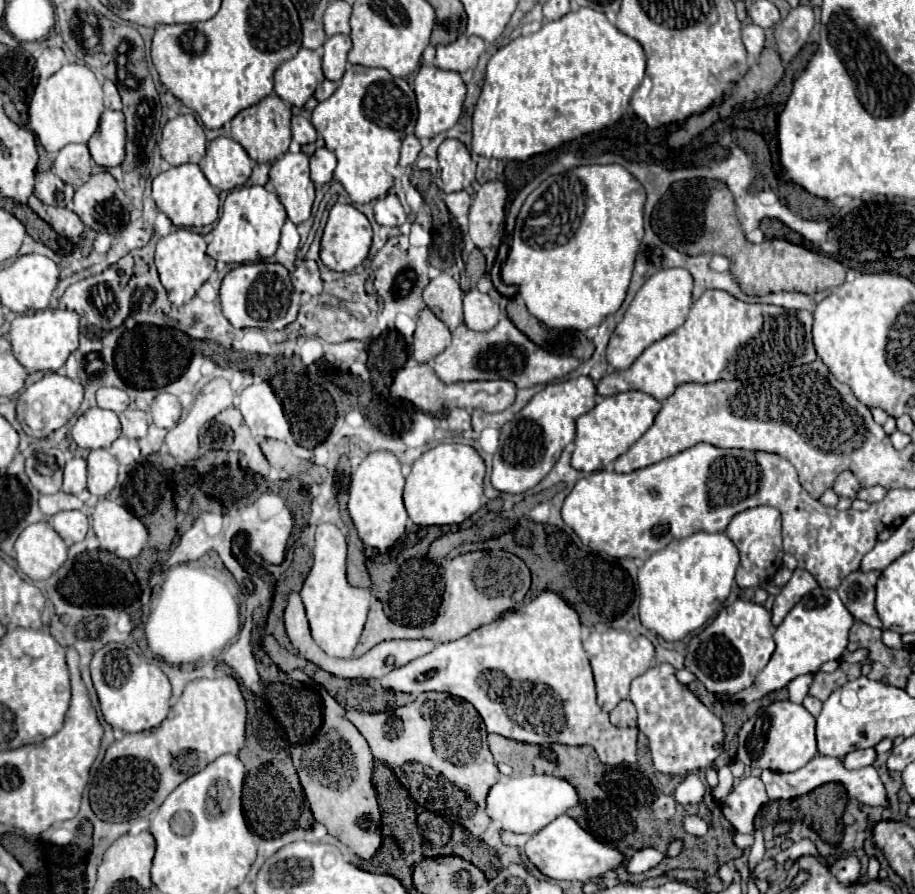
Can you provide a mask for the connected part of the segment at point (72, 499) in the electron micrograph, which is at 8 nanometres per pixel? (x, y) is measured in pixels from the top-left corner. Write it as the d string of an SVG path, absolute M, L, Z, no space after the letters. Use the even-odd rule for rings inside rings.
M58 491L54 495L40 495L40 509L46 515L56 515L60 511L70 511L70 509L82 509L82 501L76 495L68 495L64 491Z

